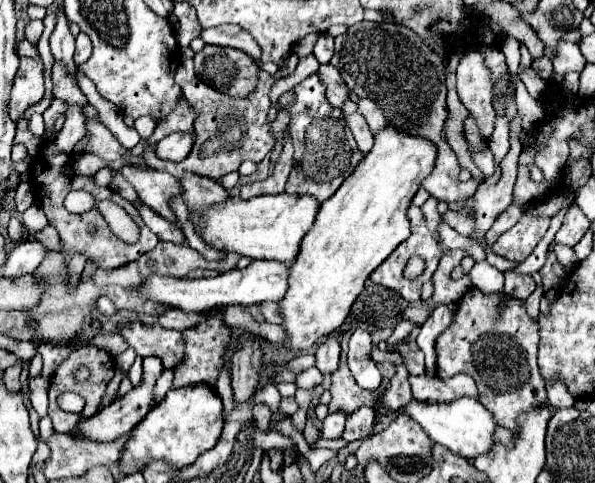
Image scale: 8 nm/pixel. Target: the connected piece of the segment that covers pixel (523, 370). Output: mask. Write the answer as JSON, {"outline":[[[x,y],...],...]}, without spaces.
{"outline":[[[469,288],[469,292],[459,300],[459,310],[455,314],[453,324],[439,336],[437,340],[437,366],[439,378],[451,378],[455,374],[469,374],[479,390],[481,404],[497,418],[499,426],[515,430],[515,418],[527,412],[531,406],[541,406],[547,402],[545,380],[541,378],[537,366],[537,342],[539,342],[539,324],[533,322],[521,300],[509,300],[503,312],[499,312],[501,296],[499,294],[483,294],[477,288]]]}

